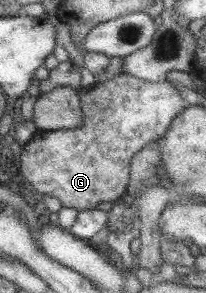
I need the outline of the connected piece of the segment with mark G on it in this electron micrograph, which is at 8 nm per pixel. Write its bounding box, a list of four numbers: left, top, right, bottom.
[19,73,190,210]

